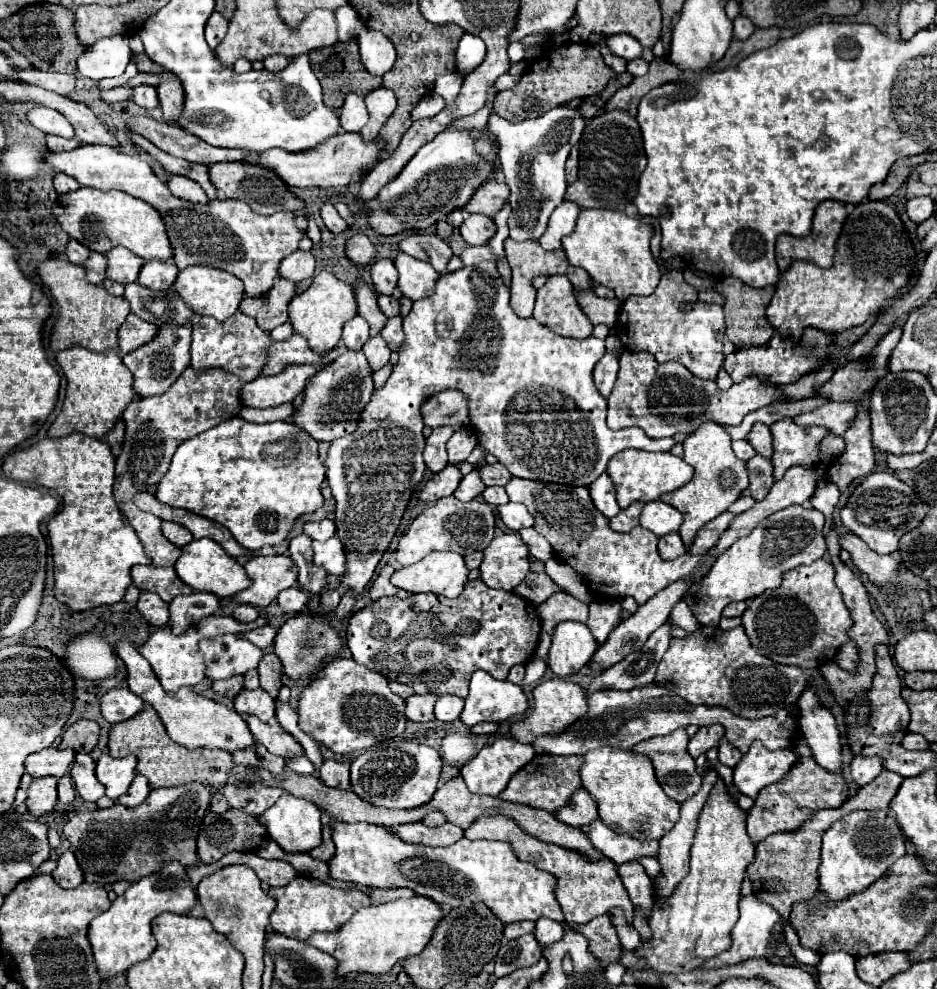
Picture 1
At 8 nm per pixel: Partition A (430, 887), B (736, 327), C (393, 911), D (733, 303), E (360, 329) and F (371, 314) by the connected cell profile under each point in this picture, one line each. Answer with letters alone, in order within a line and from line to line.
A
B D
C
E
F

